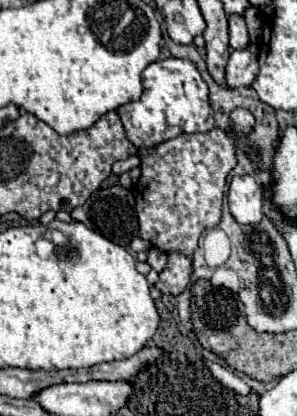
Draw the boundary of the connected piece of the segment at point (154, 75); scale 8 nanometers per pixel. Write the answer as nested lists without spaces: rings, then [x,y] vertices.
[[[158,59],[142,71],[144,93],[138,101],[120,105],[116,111],[124,123],[126,137],[136,147],[154,147],[182,133],[214,129],[214,117],[208,103],[208,87],[198,69],[188,59]]]

